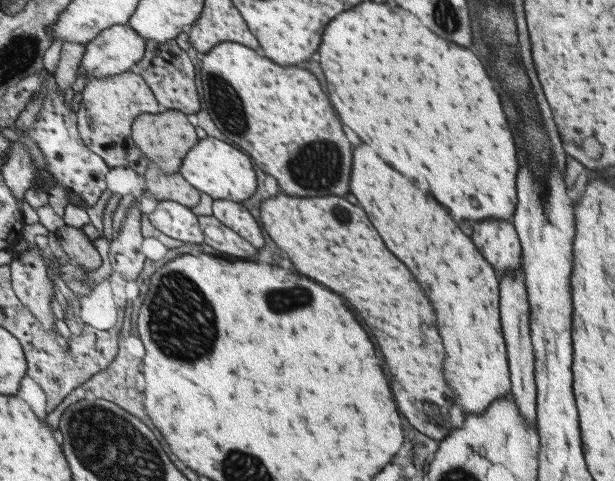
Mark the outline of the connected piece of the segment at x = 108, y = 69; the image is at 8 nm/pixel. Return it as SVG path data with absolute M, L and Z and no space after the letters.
M129 23L112 25L107 30L102 30L96 36L96 39L88 42L77 76L84 74L90 79L92 76L102 78L128 72L128 70L132 69L132 66L144 58L146 48L147 40Z

